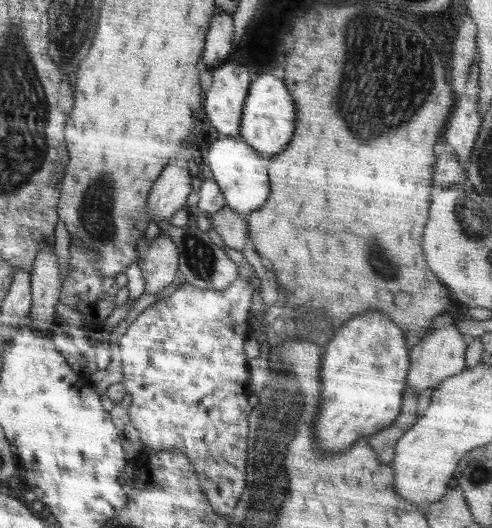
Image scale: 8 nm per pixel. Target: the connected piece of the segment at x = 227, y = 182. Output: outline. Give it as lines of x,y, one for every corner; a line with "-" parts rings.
236,136
219,138
207,151
207,161
213,179
221,188
226,201
226,206
237,213
250,214
259,209
265,199
269,197
269,179
267,179
267,163
257,151

